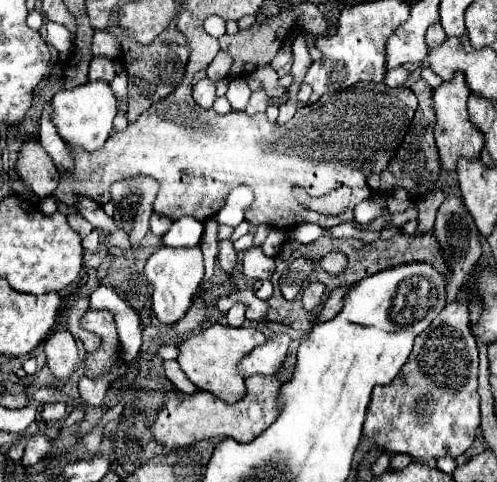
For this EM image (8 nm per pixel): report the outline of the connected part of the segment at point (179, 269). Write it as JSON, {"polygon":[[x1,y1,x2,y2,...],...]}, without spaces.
{"polygon":[[159,247,155,249,143,269,143,277,147,285,153,285,153,295,151,295,151,309,155,311,157,319,161,323,173,325,177,323,187,309,191,307,191,299,203,279,203,255,201,249,171,249,171,247]]}

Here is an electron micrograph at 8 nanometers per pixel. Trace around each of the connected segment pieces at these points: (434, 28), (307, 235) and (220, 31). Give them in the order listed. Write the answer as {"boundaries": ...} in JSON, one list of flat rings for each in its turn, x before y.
{"boundaries":[[[433,23,429,29,427,29,427,33,425,33,425,43,429,45,429,47,439,47,443,41,445,41,445,33,443,33,443,27,441,27,441,23]],[[299,223,295,229,293,229,293,239,301,241,301,243,309,243,309,241,315,241,317,237,323,235,323,229,315,223]],[[207,17,205,19,205,23,203,23,203,27,205,27,205,31,211,35,211,37,215,37,215,39,219,39,221,35,225,35,225,21,221,19,221,17]]]}

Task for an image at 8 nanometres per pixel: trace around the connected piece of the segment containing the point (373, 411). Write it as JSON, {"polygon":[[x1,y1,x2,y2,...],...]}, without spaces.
{"polygon":[[455,299,449,303,437,319,415,339,409,361,403,365,401,373,393,379,393,383,385,387,375,387,371,395,371,403,367,409,363,435,383,447,387,453,407,453,417,461,439,459,445,455,459,457,465,453,477,435,481,425,479,415,479,393,477,393,477,343,469,325,469,307]]}

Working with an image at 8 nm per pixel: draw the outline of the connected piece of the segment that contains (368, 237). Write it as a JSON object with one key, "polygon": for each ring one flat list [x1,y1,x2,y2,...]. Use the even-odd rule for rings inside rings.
{"polygon":[[343,223,343,225,335,225,335,227,327,227,325,229,327,235,331,237,357,237,357,239,363,239,363,241,375,241,379,237,379,233,369,233,369,231,361,231,349,223]]}

